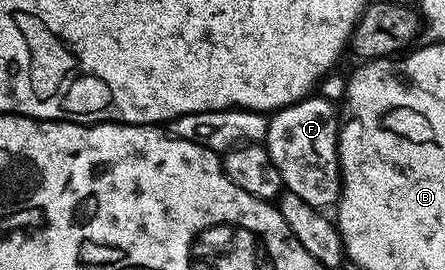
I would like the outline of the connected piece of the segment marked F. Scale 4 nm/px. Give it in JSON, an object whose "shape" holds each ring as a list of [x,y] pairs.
{"shape":[[[310,95],[294,105],[278,109],[268,118],[269,130],[265,132],[263,145],[268,149],[271,159],[279,169],[284,188],[299,195],[303,202],[320,211],[336,206],[341,199],[341,160],[337,154],[337,135],[339,132],[339,113],[329,101]]]}

